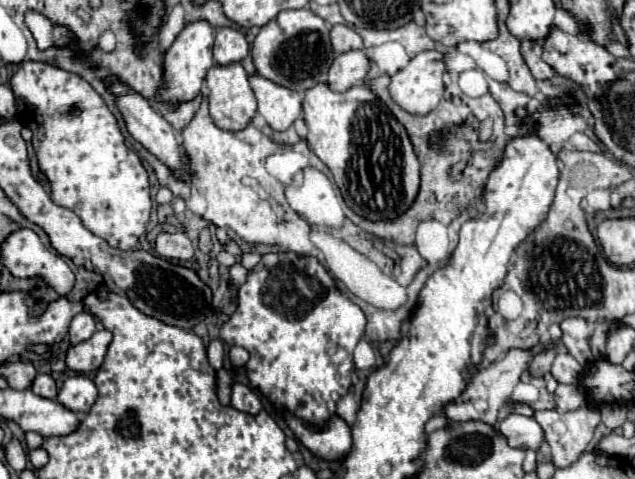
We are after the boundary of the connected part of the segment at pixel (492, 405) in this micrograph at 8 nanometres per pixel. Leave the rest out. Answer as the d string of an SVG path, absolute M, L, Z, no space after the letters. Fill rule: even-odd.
M541 340L539 344L535 344L533 348L529 350L523 350L523 348L513 348L509 350L505 356L501 356L499 360L495 360L491 366L487 366L485 370L477 372L473 376L473 382L469 382L467 390L455 398L447 408L445 408L445 414L449 420L453 422L467 422L467 420L479 420L479 422L485 422L489 426L493 426L497 422L497 416L499 416L499 410L511 400L511 394L513 394L513 388L517 386L521 374L527 370L527 366L533 362L533 358L537 354L541 354L543 350L557 350L561 346L559 340Z

